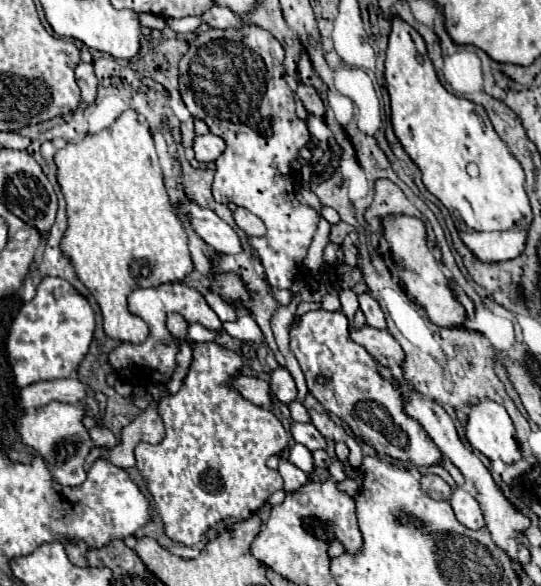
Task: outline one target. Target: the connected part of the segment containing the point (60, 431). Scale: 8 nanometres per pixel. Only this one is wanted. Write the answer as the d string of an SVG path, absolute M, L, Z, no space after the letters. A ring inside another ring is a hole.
M49 402L41 408L29 410L23 414L23 418L19 420L17 428L19 434L23 436L23 444L31 450L37 452L45 458L49 470L53 472L53 476L57 478L57 482L61 482L63 486L77 486L85 480L85 458L93 446L91 436L87 432L87 428L83 426L83 416L85 416L85 406L79 404L63 404L63 402Z

